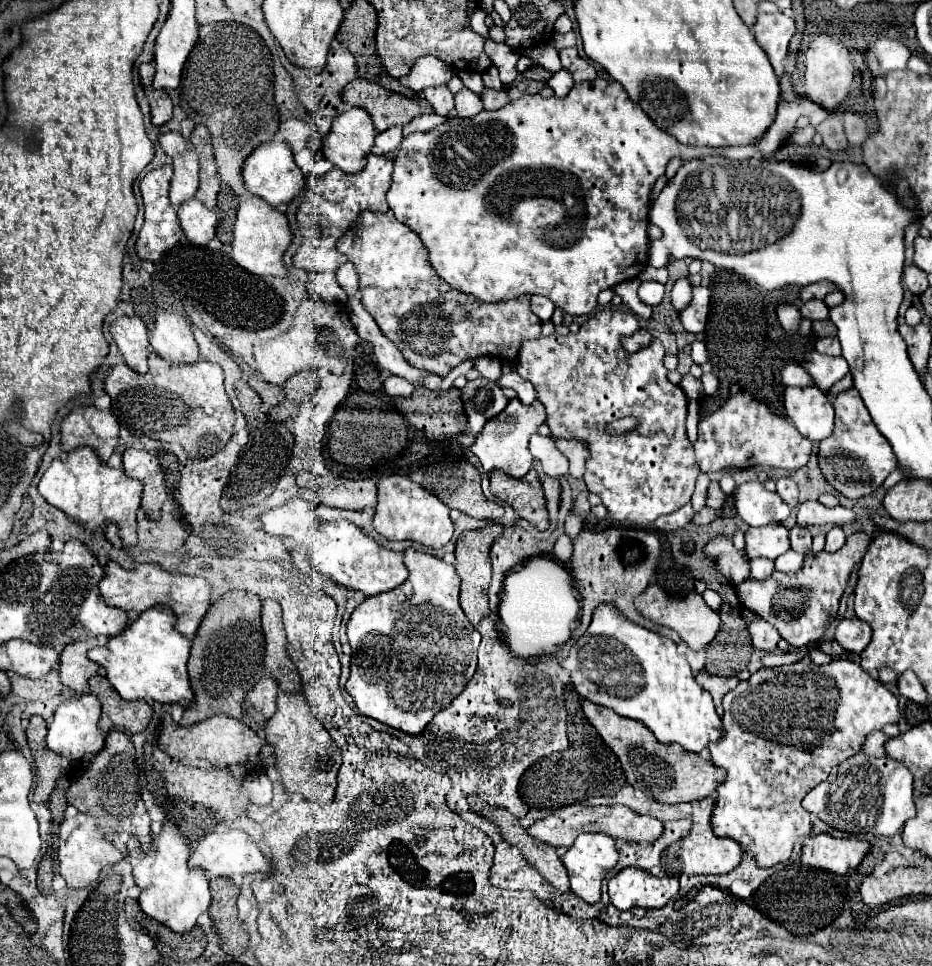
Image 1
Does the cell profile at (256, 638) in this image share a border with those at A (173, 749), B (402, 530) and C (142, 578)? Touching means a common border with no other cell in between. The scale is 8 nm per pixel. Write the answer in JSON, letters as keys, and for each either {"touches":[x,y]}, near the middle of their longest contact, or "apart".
{"A":{"touches":[209,718]},"B":"apart","C":{"touches":[200,623]}}

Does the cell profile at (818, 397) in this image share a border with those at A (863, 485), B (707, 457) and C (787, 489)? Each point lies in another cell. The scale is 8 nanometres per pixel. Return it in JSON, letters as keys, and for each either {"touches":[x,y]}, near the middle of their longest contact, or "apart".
{"A":{"touches":[834,423]},"B":{"touches":[799,431]},"C":"apart"}

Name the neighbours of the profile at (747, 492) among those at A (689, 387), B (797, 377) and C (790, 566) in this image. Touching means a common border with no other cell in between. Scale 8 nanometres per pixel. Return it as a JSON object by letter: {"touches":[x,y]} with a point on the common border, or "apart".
{"A":"apart","B":"apart","C":"apart"}

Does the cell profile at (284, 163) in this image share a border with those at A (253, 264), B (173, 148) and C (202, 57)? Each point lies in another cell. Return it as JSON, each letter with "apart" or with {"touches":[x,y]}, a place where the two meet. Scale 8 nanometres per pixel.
{"A":{"touches":[267,201]},"B":"apart","C":{"touches":[247,157]}}

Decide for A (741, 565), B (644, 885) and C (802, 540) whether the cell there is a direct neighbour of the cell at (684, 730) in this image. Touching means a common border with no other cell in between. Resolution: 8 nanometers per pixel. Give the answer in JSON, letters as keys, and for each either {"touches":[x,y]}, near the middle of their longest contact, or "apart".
{"A":"apart","B":"apart","C":"apart"}

